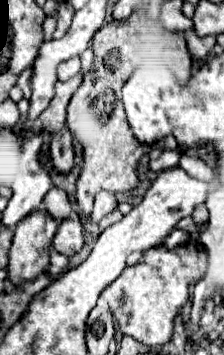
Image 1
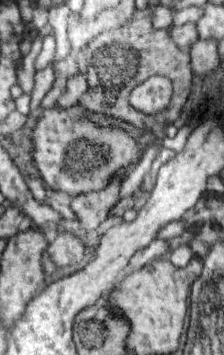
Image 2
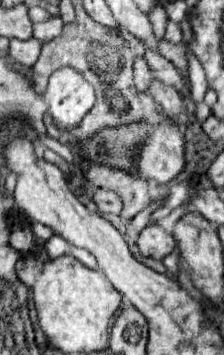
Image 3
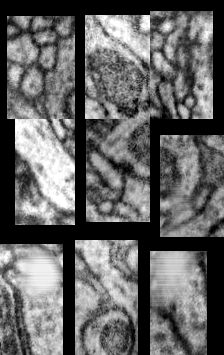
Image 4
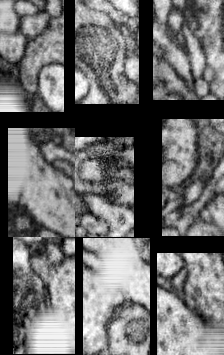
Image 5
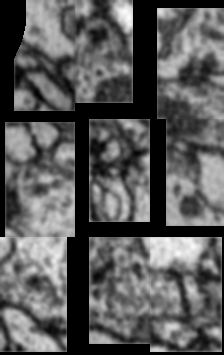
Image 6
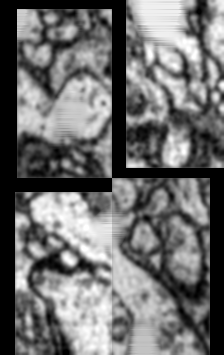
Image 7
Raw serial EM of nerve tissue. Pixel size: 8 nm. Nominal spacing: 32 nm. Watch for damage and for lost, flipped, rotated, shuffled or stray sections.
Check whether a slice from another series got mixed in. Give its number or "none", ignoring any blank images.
6

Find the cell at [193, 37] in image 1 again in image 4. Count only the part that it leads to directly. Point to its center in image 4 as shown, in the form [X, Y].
[32, 86]

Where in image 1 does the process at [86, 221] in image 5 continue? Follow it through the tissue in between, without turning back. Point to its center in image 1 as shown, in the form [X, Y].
[104, 202]

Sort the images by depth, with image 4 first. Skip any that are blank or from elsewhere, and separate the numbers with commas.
4, 2, 5, 3, 7, 1

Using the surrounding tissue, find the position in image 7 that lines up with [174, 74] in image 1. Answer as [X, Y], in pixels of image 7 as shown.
[63, 81]

